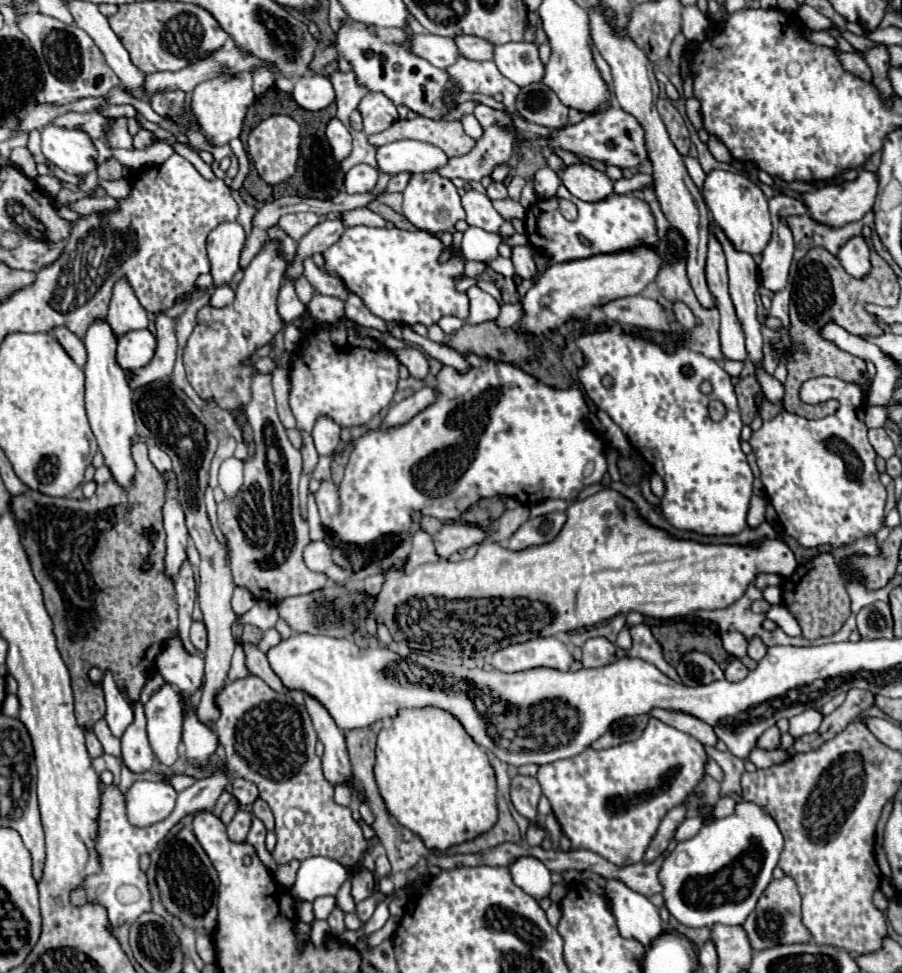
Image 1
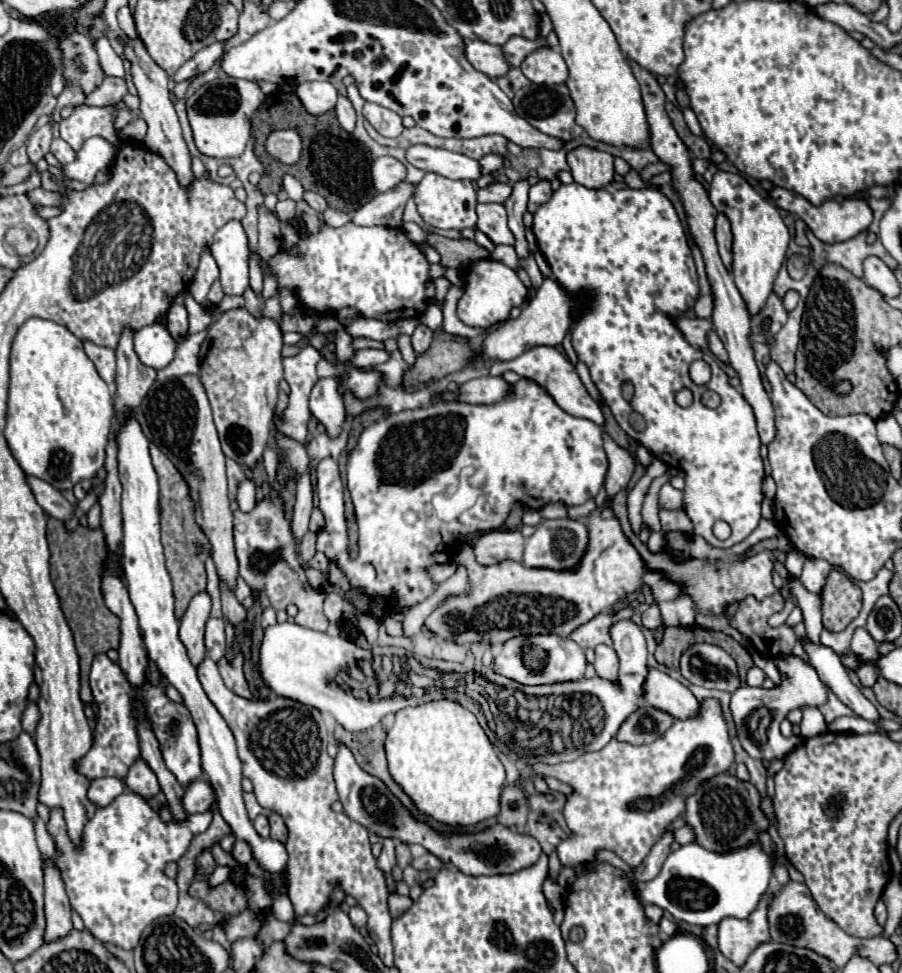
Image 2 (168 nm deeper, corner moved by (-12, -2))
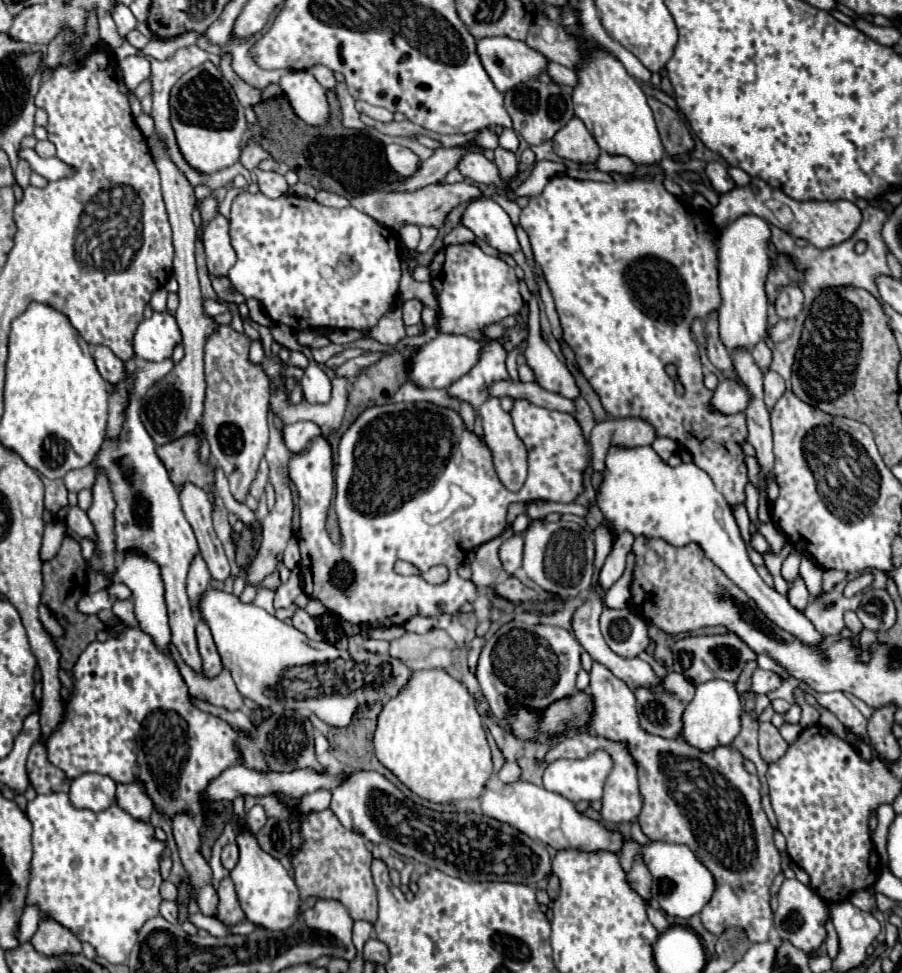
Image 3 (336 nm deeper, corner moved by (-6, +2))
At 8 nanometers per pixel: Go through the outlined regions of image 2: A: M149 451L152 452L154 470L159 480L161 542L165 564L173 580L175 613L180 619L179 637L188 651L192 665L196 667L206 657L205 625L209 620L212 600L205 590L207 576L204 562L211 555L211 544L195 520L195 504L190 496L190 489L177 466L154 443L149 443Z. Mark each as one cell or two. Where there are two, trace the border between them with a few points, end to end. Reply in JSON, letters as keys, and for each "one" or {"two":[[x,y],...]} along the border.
{"A":{"two":[[204,590],[199,590],[189,600],[180,619]]}}

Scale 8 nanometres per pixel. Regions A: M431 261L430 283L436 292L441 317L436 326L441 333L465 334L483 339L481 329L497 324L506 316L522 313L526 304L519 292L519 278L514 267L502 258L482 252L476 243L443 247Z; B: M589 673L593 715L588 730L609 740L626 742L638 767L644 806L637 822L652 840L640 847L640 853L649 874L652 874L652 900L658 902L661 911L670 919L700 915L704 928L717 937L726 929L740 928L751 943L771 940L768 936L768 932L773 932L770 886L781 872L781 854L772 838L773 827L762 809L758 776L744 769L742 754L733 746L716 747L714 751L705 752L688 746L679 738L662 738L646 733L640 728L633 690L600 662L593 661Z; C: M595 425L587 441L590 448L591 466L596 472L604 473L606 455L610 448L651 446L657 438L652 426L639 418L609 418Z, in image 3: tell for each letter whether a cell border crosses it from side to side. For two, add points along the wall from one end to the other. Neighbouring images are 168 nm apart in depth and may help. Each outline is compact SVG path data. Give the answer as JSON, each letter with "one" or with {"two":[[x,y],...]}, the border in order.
{"A":"one","B":{"two":[[652,841],[683,843],[712,874],[715,889],[700,910],[700,914]]},"C":"one"}

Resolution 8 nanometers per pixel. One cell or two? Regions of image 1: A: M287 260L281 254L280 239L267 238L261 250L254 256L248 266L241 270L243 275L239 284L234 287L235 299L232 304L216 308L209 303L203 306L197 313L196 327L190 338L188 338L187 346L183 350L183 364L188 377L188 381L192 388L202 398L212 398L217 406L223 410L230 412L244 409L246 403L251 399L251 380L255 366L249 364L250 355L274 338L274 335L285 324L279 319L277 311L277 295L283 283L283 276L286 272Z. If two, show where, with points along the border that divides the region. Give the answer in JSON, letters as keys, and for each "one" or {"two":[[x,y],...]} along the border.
{"A":"one"}

